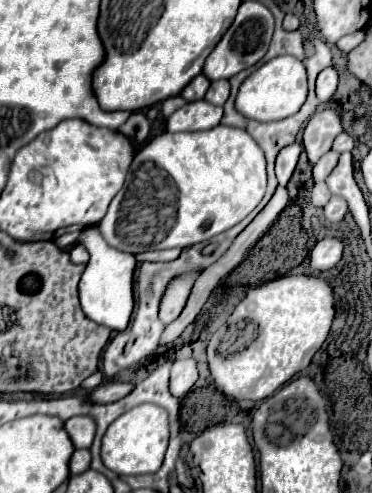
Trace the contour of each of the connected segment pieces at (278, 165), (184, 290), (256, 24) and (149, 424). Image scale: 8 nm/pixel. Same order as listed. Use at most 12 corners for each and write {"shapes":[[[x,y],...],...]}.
{"shapes":[[[301,145],[283,147],[275,161],[281,185],[287,185],[297,165]],[[201,271],[177,277],[161,299],[159,319],[179,315]],[[243,1],[203,65],[209,81],[229,79],[267,53],[273,15]],[[167,411],[117,417],[101,461],[117,475],[155,473],[169,443]]]}

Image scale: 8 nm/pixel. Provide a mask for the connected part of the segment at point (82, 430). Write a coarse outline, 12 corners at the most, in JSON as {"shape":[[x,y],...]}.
{"shape":[[91,417],[65,421],[75,449],[89,449],[95,437]]}

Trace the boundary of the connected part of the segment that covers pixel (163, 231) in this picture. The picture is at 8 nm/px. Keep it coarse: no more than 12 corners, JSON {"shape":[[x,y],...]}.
{"shape":[[245,129],[163,133],[99,221],[125,253],[185,249],[263,199]]}

